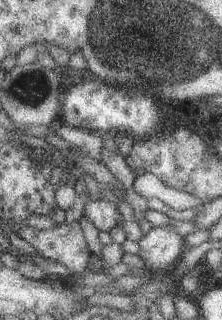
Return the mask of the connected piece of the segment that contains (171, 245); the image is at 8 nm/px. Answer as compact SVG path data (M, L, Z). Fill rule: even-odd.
M152 225L138 242L138 258L144 260L144 273L165 272L178 260L182 248L186 248L184 237L178 236L170 226Z

